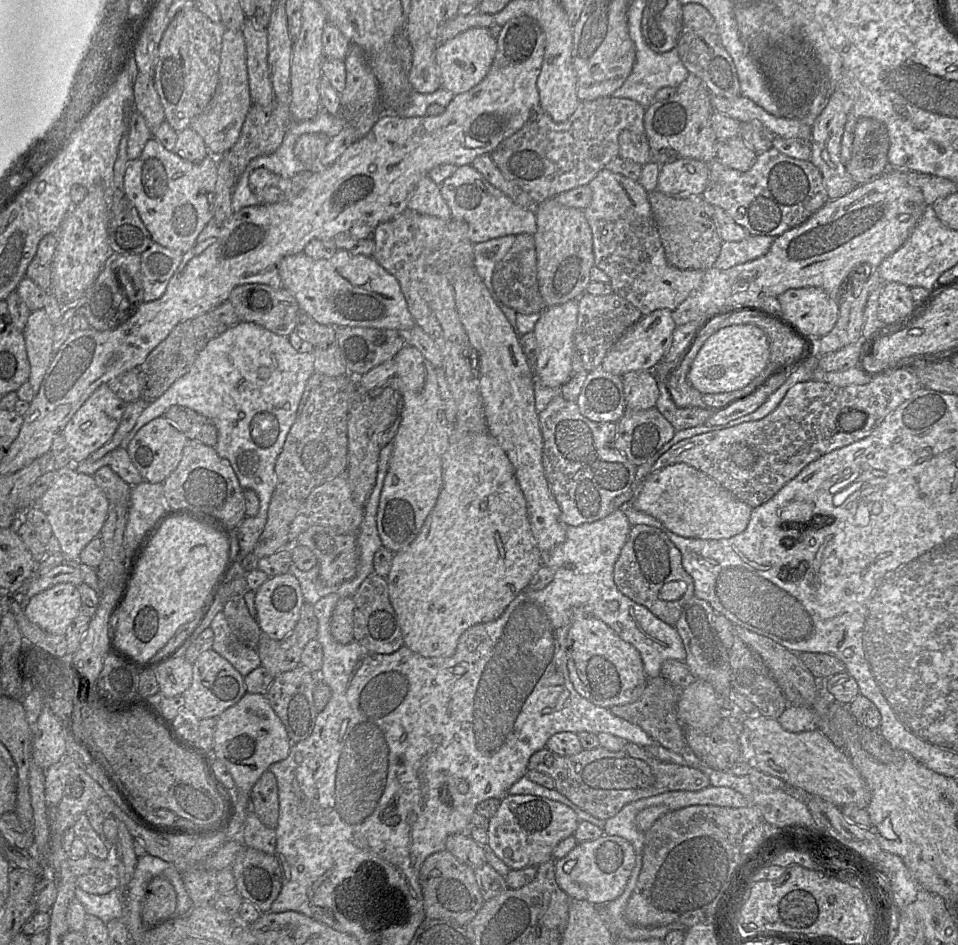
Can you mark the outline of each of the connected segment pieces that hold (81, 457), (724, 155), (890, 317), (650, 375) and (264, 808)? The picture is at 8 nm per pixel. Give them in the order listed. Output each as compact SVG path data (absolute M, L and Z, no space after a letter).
M108 383L101 384L81 405L62 432L73 464L83 462L111 440L120 424L126 405L127 403L111 390Z
M740 136L718 141L716 159L728 168L746 172L754 165L756 156Z
M898 282L884 284L877 308L881 322L889 326L902 325L921 309L921 305L913 301L910 287Z
M653 370L628 372L622 381L627 409L645 410L656 406L659 388Z
M265 771L251 791L251 809L266 826L276 829L279 820L279 793L275 775Z

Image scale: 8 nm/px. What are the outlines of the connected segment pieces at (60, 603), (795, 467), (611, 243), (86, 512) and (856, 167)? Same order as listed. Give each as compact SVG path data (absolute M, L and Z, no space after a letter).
M60 583L30 598L24 608L26 617L41 629L56 635L64 635L72 620L80 613L81 596L72 583Z
M912 369L895 370L859 386L835 386L817 380L799 382L787 391L778 407L761 420L681 440L658 458L651 472L671 464L686 463L704 472L754 508L771 499L813 460L870 435L891 412L921 388L921 382Z
M604 168L589 186L592 199L584 215L593 235L594 265L610 277L613 292L633 304L643 316L658 309L674 311L700 286L704 271L680 270L668 264L648 192L640 182Z
M74 465L55 470L55 478L38 500L38 506L47 516L65 561L78 560L83 548L100 536L110 510L110 502L94 476L79 472Z
M871 118L857 121L851 158L845 165L857 185L865 184L892 169L888 164L889 147L889 136L884 124Z

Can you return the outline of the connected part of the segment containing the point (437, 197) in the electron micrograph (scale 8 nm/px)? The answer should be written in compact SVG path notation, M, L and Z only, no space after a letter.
M424 176L417 183L410 195L408 209L444 220L452 218L451 211L441 195L440 185L429 176Z

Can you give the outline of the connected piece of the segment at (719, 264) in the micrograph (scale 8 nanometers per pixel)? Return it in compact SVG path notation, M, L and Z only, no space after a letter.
M749 236L742 241L723 242L714 267L726 270L765 255L775 238L772 236Z

